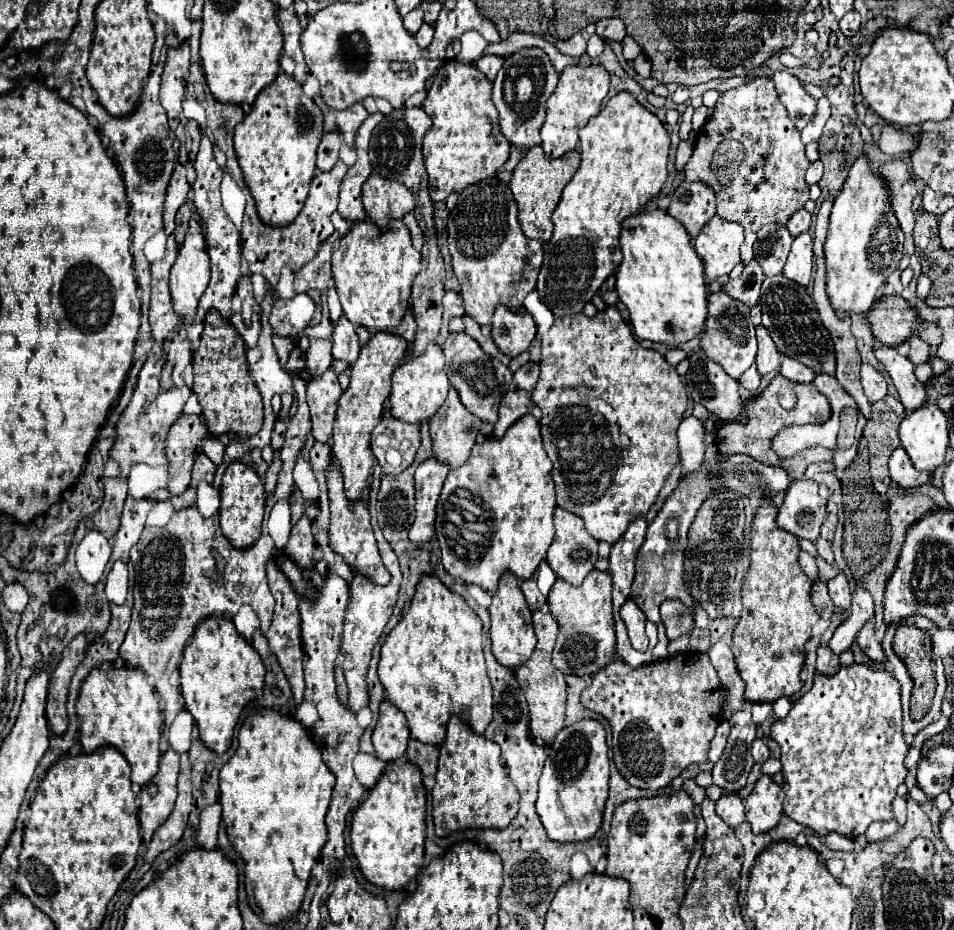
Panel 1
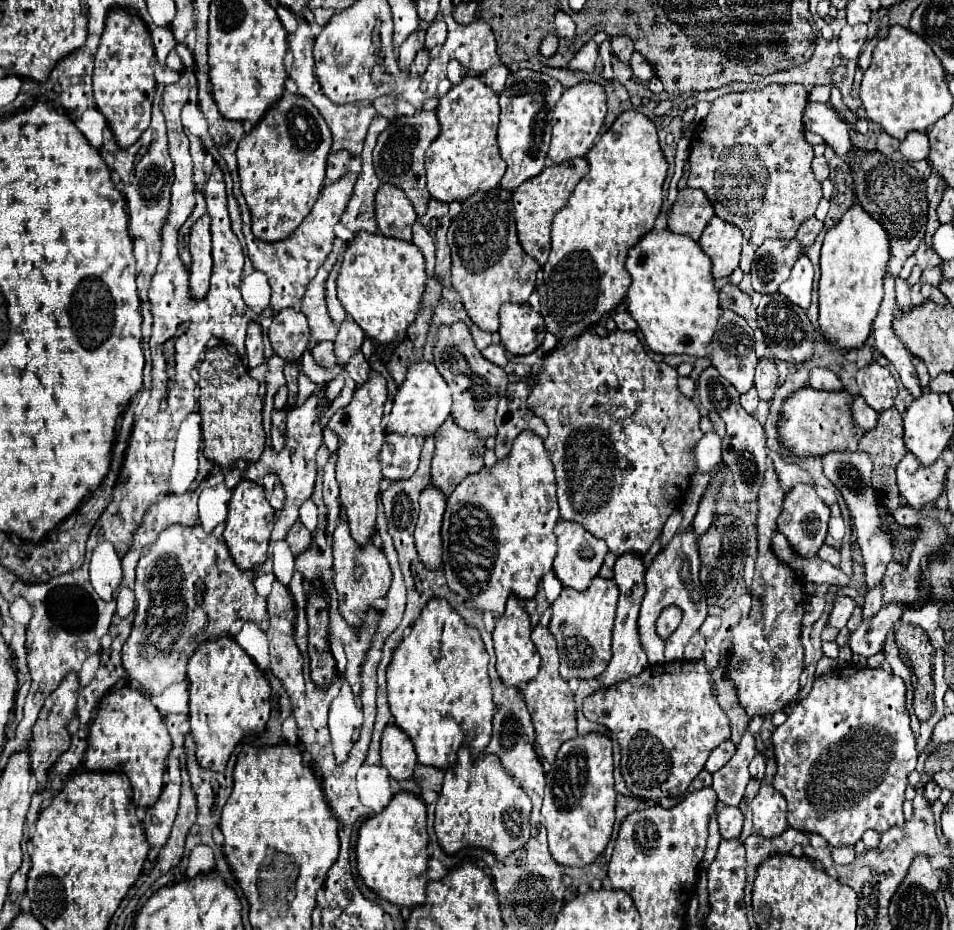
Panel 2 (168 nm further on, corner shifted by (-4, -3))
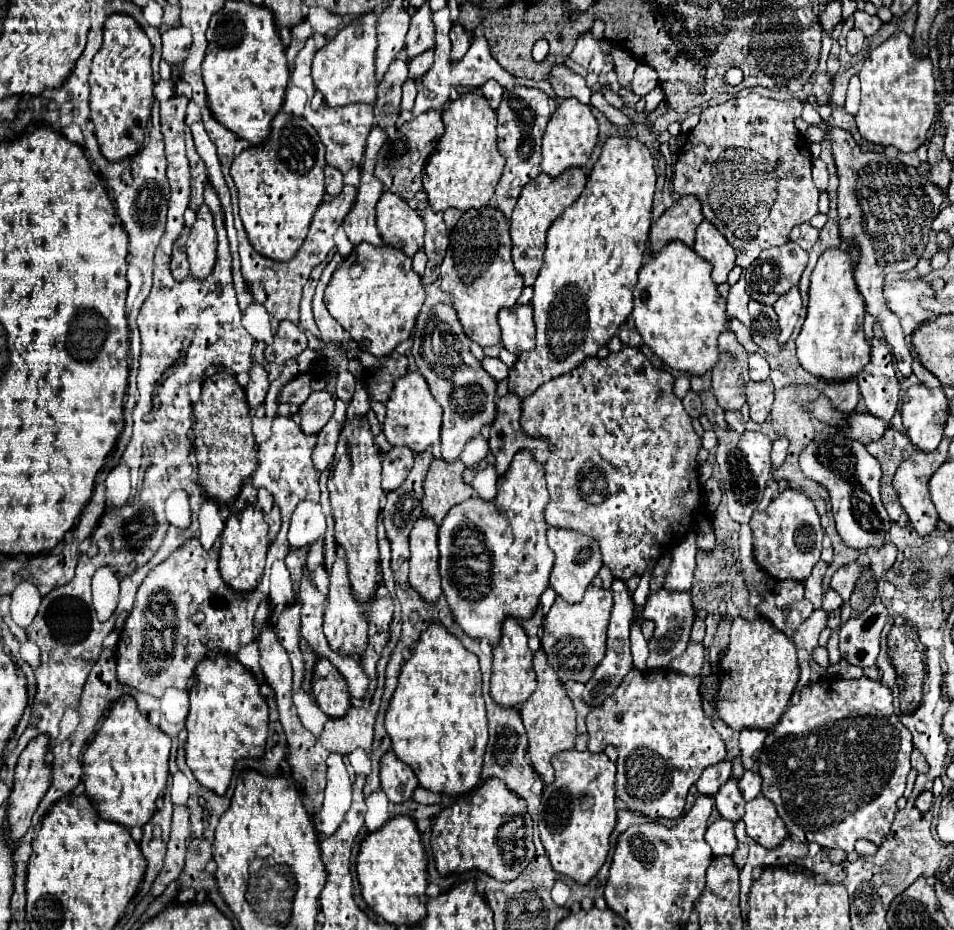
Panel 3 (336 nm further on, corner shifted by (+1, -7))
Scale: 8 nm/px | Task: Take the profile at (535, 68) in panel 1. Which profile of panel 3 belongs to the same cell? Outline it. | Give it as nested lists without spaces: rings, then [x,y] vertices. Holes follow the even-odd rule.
[[[516,86],[512,92],[504,92],[498,108],[498,150],[506,158],[502,178],[496,186],[496,206],[510,220],[516,200],[522,188],[540,174],[540,142],[550,116],[556,112],[556,100],[548,98],[542,90]]]

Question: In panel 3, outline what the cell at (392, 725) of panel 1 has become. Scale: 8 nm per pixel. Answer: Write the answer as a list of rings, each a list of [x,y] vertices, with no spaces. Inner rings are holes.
[[[392,750],[386,752],[380,762],[380,782],[388,800],[394,804],[410,800],[414,790],[418,788],[418,778],[414,778],[410,766],[400,762]]]

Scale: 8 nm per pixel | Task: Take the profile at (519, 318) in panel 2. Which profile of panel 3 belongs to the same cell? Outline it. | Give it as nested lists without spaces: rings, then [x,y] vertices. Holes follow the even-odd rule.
[[[518,304],[514,308],[500,310],[498,322],[502,328],[502,344],[506,350],[520,354],[534,348],[536,328],[530,304]]]

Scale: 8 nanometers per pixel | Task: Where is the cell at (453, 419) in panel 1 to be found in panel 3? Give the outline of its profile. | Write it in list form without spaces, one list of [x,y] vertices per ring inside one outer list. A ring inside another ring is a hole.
[[[436,458],[430,464],[428,476],[424,480],[422,514],[432,518],[438,526],[452,506],[474,496],[474,488],[462,482],[464,468],[466,466],[458,460],[454,464],[448,464],[442,458]]]

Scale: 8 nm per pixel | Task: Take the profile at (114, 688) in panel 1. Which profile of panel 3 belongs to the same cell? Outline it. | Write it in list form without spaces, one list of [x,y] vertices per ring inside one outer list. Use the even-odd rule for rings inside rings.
[[[122,696],[108,710],[102,728],[82,754],[86,796],[94,802],[94,808],[104,820],[112,820],[128,828],[142,828],[152,818],[156,800],[166,790],[168,758],[170,736],[166,736],[160,728],[154,728],[138,712],[132,696]]]

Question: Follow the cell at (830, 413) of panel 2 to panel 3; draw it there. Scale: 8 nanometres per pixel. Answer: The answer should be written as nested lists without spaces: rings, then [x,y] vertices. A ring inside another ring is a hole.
[[[850,414],[850,426],[846,426],[844,430],[840,430],[842,434],[846,434],[848,438],[854,438],[862,444],[874,442],[878,438],[882,438],[882,434],[886,432],[886,428],[890,428],[890,422],[878,420],[872,414]]]

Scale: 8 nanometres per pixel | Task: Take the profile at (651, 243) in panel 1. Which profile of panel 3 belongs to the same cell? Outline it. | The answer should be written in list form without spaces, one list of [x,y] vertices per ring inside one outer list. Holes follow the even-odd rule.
[[[670,242],[638,274],[632,318],[644,344],[670,368],[702,376],[718,362],[718,336],[728,328],[726,300],[710,278],[712,266],[690,246]]]

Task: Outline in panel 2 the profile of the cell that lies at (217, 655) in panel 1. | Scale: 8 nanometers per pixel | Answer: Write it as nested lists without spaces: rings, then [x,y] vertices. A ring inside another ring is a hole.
[[[229,636],[207,640],[187,664],[191,734],[197,744],[197,760],[203,768],[223,772],[235,746],[245,734],[263,732],[269,720],[271,684],[255,660]]]

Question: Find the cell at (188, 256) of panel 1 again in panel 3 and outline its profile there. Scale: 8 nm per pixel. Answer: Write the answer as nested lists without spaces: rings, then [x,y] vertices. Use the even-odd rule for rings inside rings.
[[[202,204],[196,212],[196,222],[188,236],[188,262],[196,278],[206,278],[216,262],[216,230],[210,208]]]

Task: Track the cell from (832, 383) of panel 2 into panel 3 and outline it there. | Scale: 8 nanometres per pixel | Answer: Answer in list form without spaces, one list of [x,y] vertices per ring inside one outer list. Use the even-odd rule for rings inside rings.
[[[848,380],[848,382],[842,382],[842,384],[834,382],[832,386],[826,384],[824,392],[834,402],[834,406],[838,410],[844,410],[846,414],[856,412],[856,406],[858,406],[858,400],[860,400],[860,390],[858,390],[858,384],[854,380]]]

